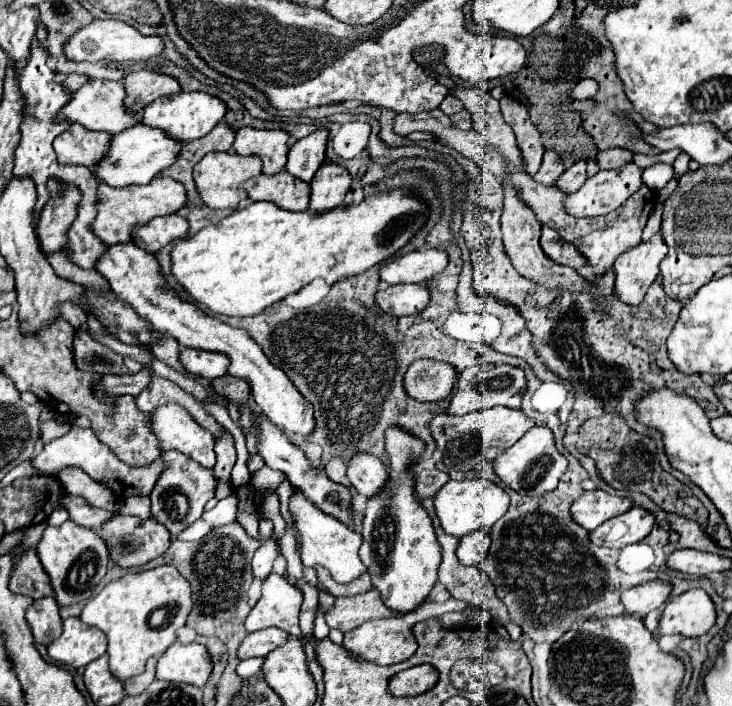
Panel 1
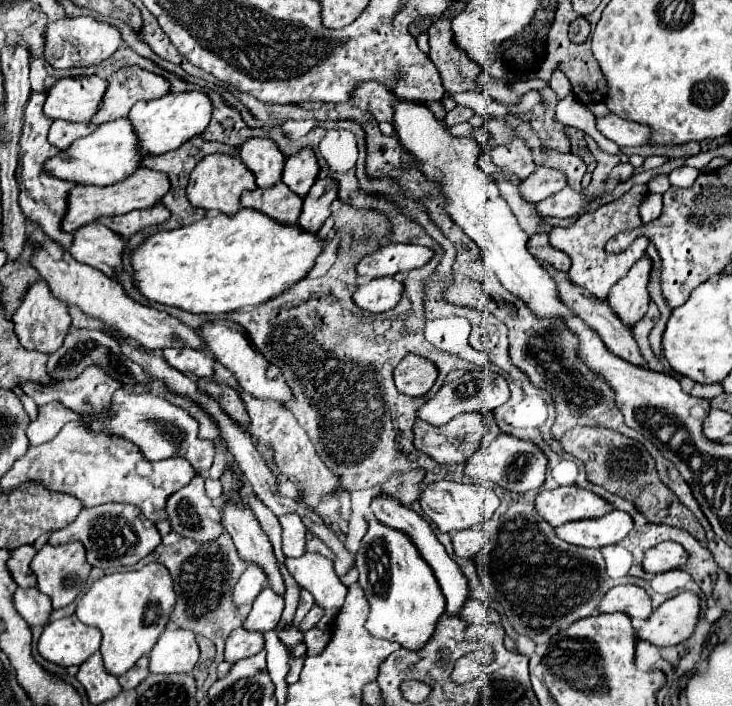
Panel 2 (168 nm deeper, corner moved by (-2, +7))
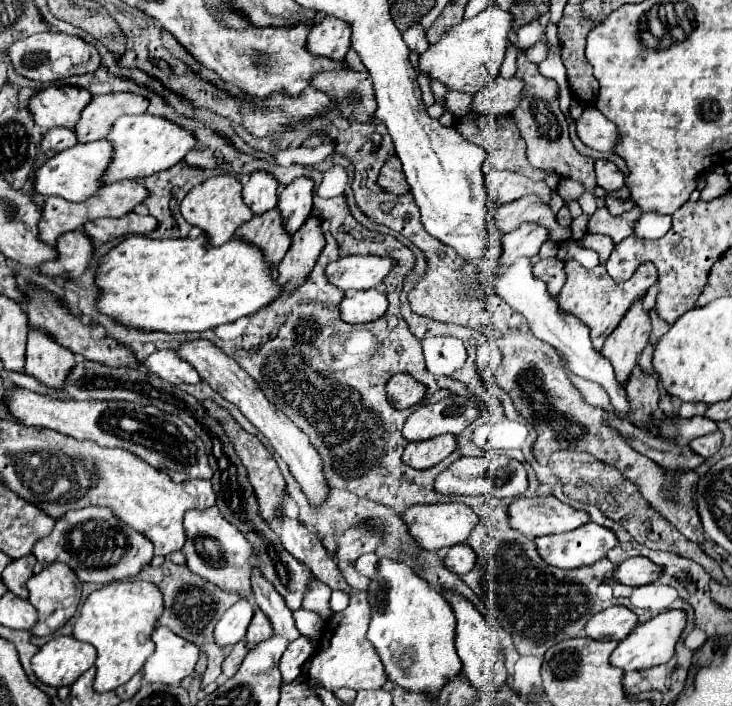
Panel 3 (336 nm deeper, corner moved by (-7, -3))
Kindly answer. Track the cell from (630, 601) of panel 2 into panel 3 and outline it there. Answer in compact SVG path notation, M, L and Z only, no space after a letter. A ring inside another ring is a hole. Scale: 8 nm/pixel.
M612 606L598 614L594 614L584 626L582 634L592 640L624 640L634 626L638 626L638 618L624 606Z

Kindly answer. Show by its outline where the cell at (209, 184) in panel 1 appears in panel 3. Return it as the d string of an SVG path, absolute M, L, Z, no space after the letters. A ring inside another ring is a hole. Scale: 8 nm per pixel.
M230 174L214 176L208 182L204 182L200 186L194 186L188 192L188 196L182 200L180 212L182 212L184 220L190 226L196 226L196 228L200 228L206 234L206 238L208 238L208 242L212 246L220 246L220 244L232 240L236 230L244 222L248 222L252 218L252 212L242 202L242 184Z

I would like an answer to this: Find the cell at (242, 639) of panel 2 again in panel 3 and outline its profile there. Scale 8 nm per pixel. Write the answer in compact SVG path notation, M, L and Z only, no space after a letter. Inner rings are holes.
M238 642L238 644L228 652L228 656L226 656L224 662L222 662L222 674L224 674L226 678L230 678L230 676L234 676L234 674L238 672L238 668L240 668L246 652L248 652L246 642Z

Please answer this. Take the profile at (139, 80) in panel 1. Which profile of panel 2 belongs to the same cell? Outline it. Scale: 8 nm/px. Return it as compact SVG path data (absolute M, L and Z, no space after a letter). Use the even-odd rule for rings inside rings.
M125 66L117 70L109 78L107 96L103 100L103 108L95 114L95 124L103 124L109 120L117 120L129 116L129 110L139 100L151 100L167 94L171 88L169 80L147 72L139 66Z

